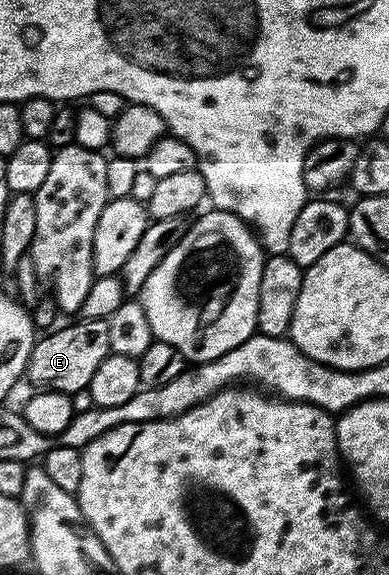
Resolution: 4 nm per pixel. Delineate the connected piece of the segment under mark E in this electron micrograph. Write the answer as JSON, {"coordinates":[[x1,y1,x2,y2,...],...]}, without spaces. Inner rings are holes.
{"coordinates":[[75,320,75,324,58,328,35,343,24,376,27,381,30,379,32,383,38,384,34,386,39,389,72,393,89,388,92,374,96,374,100,362,104,362,104,358,111,355,105,320]]}

